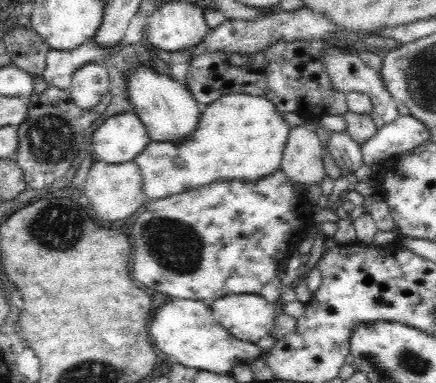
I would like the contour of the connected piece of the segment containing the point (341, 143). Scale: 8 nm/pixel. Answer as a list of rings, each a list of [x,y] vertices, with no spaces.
[[[345,131],[342,133],[332,132],[327,148],[345,176],[357,172],[364,164],[360,144],[355,142]]]

